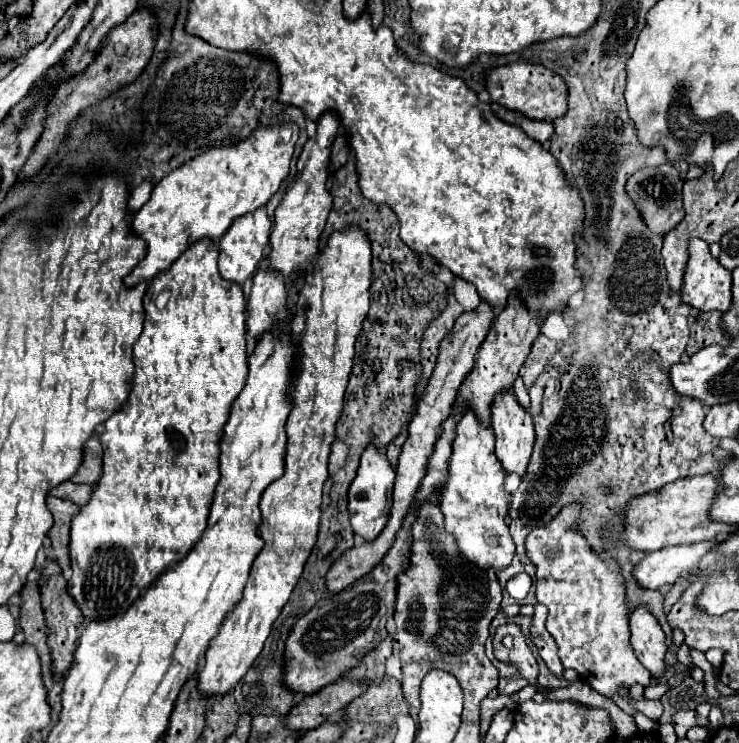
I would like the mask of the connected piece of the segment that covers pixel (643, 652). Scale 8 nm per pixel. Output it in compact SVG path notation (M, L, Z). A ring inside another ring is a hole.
M644 605L636 607L630 613L630 635L632 647L640 663L656 677L660 677L666 669L664 653L666 653L666 635L660 629L658 619Z

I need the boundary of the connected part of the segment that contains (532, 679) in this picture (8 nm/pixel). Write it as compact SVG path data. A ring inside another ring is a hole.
M504 623L504 625L500 625L500 627L496 629L494 655L496 655L500 661L506 661L506 663L514 665L514 667L518 669L518 673L520 673L532 687L538 689L538 693L544 693L544 695L546 695L546 693L550 691L550 689L540 687L540 685L536 683L536 679L538 679L538 663L536 663L536 659L534 659L534 655L532 655L532 649L530 649L528 643L526 643L526 637L524 637L520 625L516 625L516 623ZM504 635L512 635L512 637L514 637L514 647L512 647L512 649L506 649L506 647L500 643Z

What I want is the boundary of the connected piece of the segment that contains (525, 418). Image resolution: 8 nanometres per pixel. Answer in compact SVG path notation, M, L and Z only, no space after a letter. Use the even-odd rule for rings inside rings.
M504 393L504 395L498 395L498 399L494 399L494 403L492 403L492 429L496 435L496 457L502 463L504 471L516 473L524 479L536 435L534 435L532 417L528 415L526 409L522 409L518 405L518 401L512 393Z

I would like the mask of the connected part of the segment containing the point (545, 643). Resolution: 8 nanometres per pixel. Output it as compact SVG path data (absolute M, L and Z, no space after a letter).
M536 603L536 611L534 611L534 623L532 623L532 635L534 635L534 643L536 643L536 647L540 649L540 657L544 659L544 663L548 665L548 669L554 673L554 675L558 675L558 677L562 677L564 675L564 665L560 663L560 657L558 657L558 647L556 647L556 641L554 641L554 637L546 631L546 627L544 627L544 623L546 623L546 615L548 615L548 611L546 611L546 607L544 605L540 605L540 603Z

